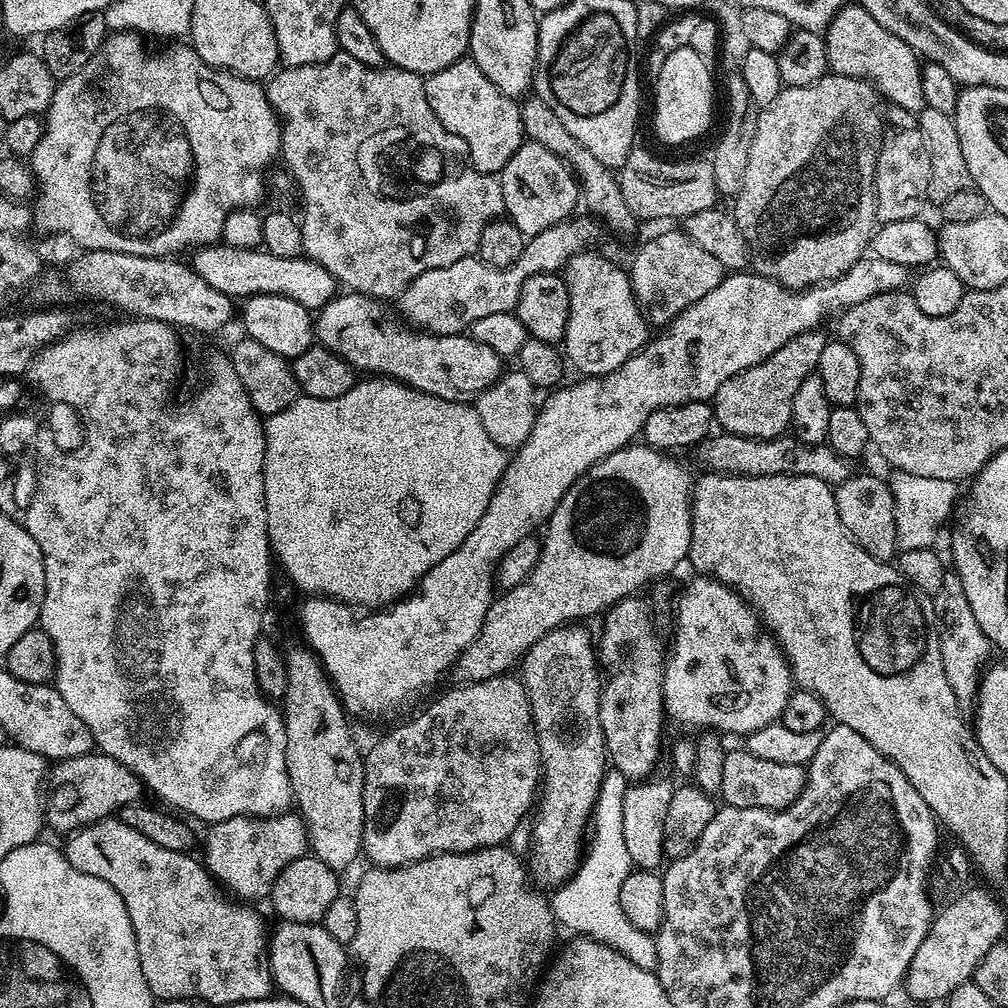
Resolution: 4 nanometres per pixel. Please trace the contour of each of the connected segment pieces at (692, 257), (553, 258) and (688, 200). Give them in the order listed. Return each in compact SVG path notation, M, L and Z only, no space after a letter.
M676 230L646 241L632 260L630 275L636 301L644 309L647 319L653 325L667 326L683 308L698 302L698 298L706 298L706 294L724 279L726 269L714 254L702 250L702 246L695 244L683 231Z
M588 214L580 215L573 215L550 226L550 230L542 230L542 234L531 237L524 245L522 258L509 268L483 264L471 255L458 262L450 262L450 266L418 274L418 278L411 280L399 294L399 315L419 331L432 332L436 336L458 336L467 333L478 318L513 311L526 278L539 272L559 273L571 256L595 245L592 243L600 236L601 221Z
M641 146L633 147L626 162L618 169L618 179L622 198L626 198L626 206L641 220L672 220L690 214L698 214L698 210L710 210L717 207L716 175L712 172L711 163L703 164L700 160L663 160Z

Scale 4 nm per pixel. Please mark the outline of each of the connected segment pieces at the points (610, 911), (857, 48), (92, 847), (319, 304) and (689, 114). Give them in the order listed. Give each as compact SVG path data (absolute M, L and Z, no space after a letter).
M615 770L605 771L604 781L600 783L600 792L596 796L596 807L593 808L590 817L590 839L586 844L586 851L583 853L580 865L576 871L555 889L556 893L551 893L550 903L552 914L561 925L564 924L572 931L572 934L579 934L581 937L597 940L614 950L618 950L634 966L652 970L656 967L656 938L655 935L638 930L622 914L622 902L618 902L618 894L622 890L622 882L626 882L629 872L633 871L634 865L630 854L626 850L626 838L622 834L622 802L626 791L626 781L619 772Z
M849 2L828 24L824 36L828 67L838 76L857 76L876 85L877 91L898 108L919 114L924 103L924 80L920 77L921 57L906 42L895 37L872 18L859 3Z
M109 818L88 824L85 828L80 828L77 832L71 833L67 840L68 845L63 845L62 851L70 862L70 866L74 866L74 870L82 870L82 874L94 874L94 878L102 878L102 882L110 882L110 886L114 886L114 890L118 890L118 895L122 898L122 902L126 902L126 914L130 914L130 922L134 926L134 938L138 946L138 962L142 962L142 975L145 976L153 997L157 1001L204 1000L209 1006L216 1006L216 1004L235 1006L238 1002L261 1000L273 995L272 968L268 965L270 936L266 928L264 932L263 918L252 909L255 907L251 903L237 902L235 899L222 894L217 881L213 880L212 875L197 857L195 860L195 855L187 852L166 850L155 842L150 842L150 838L145 838L142 834L138 834L138 830L130 830L130 826L126 826L118 818Z
M223 242L195 249L191 256L190 267L196 271L198 278L210 282L210 286L214 286L214 290L233 298L259 296L266 292L294 298L294 302L298 302L310 310L319 310L329 304L338 292L336 279L332 277L330 270L318 266L313 260L300 256L278 258L260 248L238 250L234 246L226 246Z
M690 47L674 50L654 78L656 84L656 132L668 144L696 140L712 124L713 69Z

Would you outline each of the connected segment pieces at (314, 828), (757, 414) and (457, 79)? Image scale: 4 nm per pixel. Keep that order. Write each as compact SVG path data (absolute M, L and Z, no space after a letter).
M307 647L292 648L283 657L286 684L282 699L282 715L286 730L286 774L292 787L292 799L298 815L308 827L311 855L317 856L326 866L343 870L362 852L364 829L364 756L362 748L352 737L349 717L332 686L324 667Z
M813 330L798 334L790 338L786 346L774 350L770 358L758 362L758 366L750 366L734 374L734 378L722 382L714 397L715 423L723 431L746 438L769 440L775 436L785 435L792 422L794 394L798 386L802 386L802 378L815 373L822 346L829 342L829 337L823 336L822 333L823 331Z
M472 59L456 60L442 70L431 72L424 85L430 110L434 110L438 122L442 122L450 134L458 134L458 138L466 142L468 159L479 172L499 174L525 143L520 104L513 97L502 94Z

